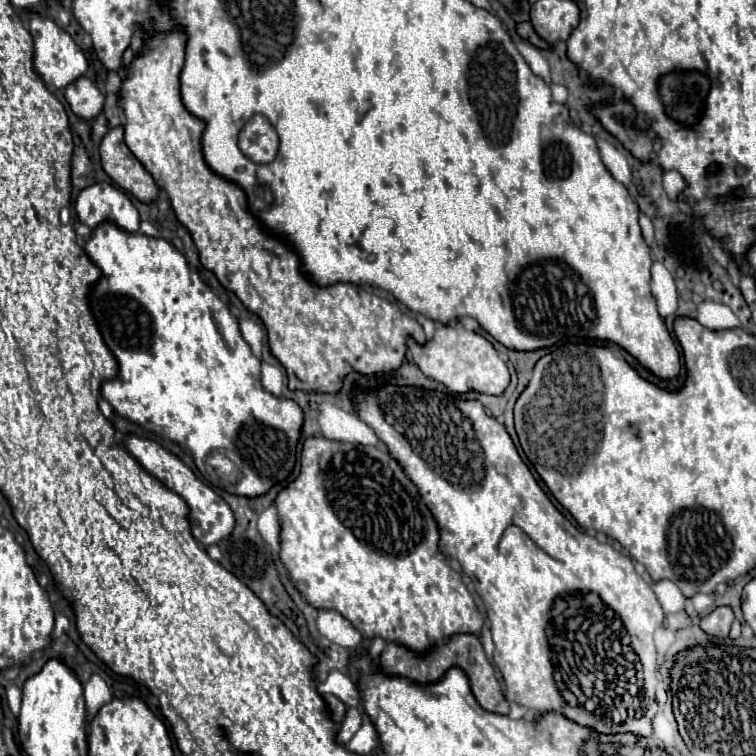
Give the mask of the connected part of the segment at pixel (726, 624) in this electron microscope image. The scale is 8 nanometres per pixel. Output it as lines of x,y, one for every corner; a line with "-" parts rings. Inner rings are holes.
722,606
722,608
716,608
714,612
710,612
708,616
702,616
700,618
700,628
710,636
714,638
716,642
724,640
728,636
728,630
730,630
730,624
734,620
734,614
730,608

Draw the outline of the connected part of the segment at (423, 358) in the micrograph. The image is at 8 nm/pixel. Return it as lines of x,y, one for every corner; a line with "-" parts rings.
462,324
438,326
432,342
426,342
424,346
418,346
414,340
410,340
406,359
418,366
428,378
444,384
454,394
466,394
472,390
480,394
502,396
510,384
508,366
496,348
480,334
464,330

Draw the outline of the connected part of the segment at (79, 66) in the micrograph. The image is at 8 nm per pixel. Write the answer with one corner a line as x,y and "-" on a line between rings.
30,14
28,20
30,20
30,34
34,38
34,68
42,76
42,80
48,86
56,88
66,88
68,84
72,84
72,80
78,80
86,72
88,62
80,52
80,48
76,46
76,42
70,38
70,34
58,28
54,20
48,18
46,14

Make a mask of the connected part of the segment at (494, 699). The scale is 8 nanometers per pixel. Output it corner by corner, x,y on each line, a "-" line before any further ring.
458,634
458,636
452,636
448,642
436,646
434,650
430,650
428,654
420,656
420,654
414,654
410,652
408,648
404,646
398,646
398,644
386,644
384,652
380,654
380,660
378,660
378,668
386,674
394,674
394,676
404,676
404,678
418,678
422,682
438,682
444,678
444,674
450,670
450,668
460,668
464,670
464,674
468,676
470,680
470,688
472,688
472,694
476,696
478,704
488,710
488,712
496,712
496,714
508,714
508,702
504,700
502,696
502,690
500,690
500,684
494,676
494,670
492,670
492,664
488,662
484,650
482,650
482,644
480,644
480,638
478,636
472,636
472,634

